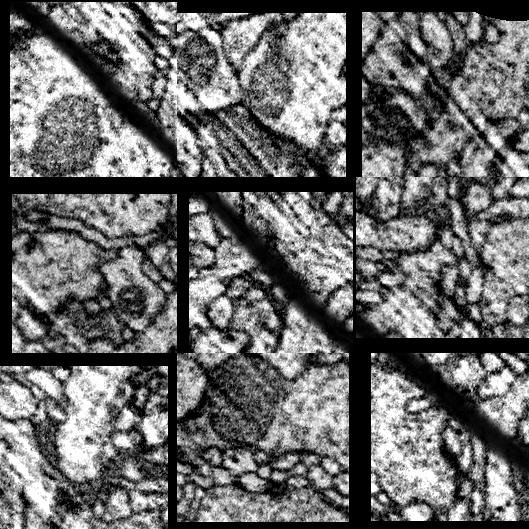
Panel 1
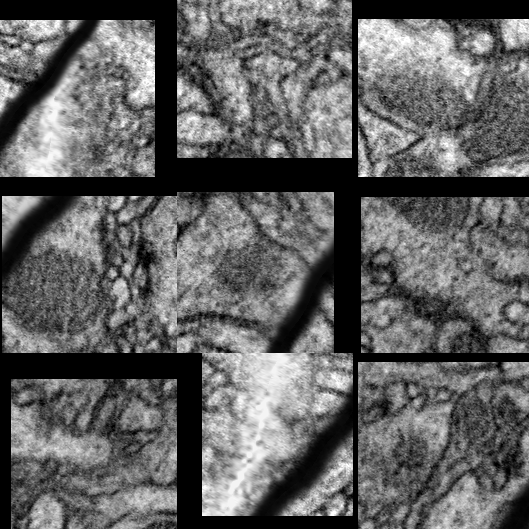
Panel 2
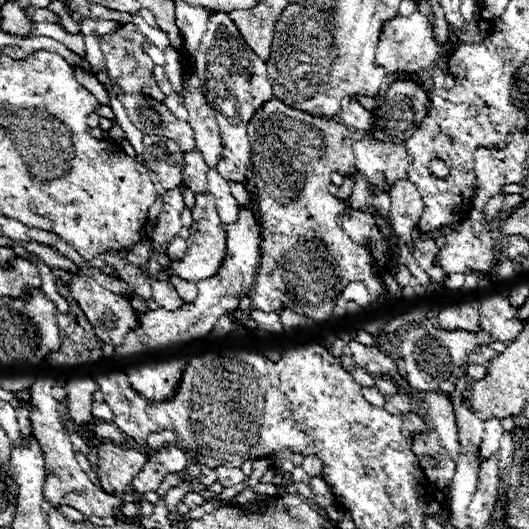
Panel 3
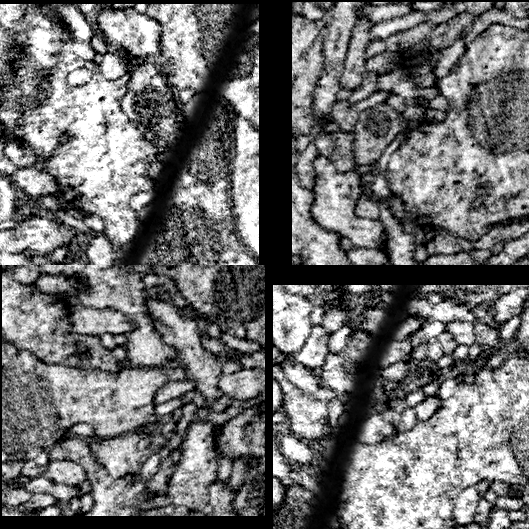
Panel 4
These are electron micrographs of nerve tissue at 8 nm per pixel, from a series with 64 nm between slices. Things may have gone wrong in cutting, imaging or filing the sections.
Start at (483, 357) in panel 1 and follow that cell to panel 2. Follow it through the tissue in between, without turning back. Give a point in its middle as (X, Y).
(220, 396)

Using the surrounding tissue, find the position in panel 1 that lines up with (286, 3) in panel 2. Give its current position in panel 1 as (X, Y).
(511, 286)

